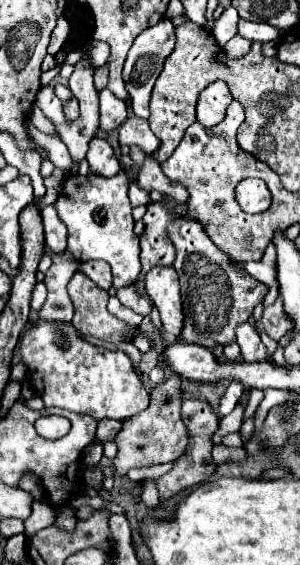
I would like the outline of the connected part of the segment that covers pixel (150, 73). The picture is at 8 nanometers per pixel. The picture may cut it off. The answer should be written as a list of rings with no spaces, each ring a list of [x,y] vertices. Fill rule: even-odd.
[[[163,18],[157,26],[153,28],[145,28],[137,40],[133,42],[127,60],[125,60],[125,68],[123,68],[123,80],[127,86],[127,92],[131,94],[131,108],[135,112],[135,116],[139,118],[149,118],[149,96],[151,96],[151,88],[155,84],[155,78],[161,74],[163,70],[163,62],[165,58],[173,52],[173,24]]]

